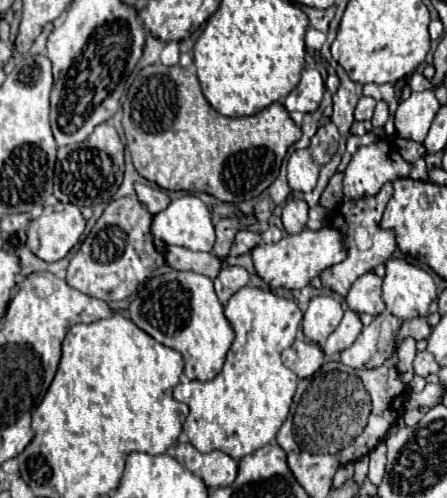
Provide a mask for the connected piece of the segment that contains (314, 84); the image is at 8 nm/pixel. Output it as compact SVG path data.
M304 68L298 86L286 96L284 106L288 112L314 112L324 96L324 80L316 68Z

